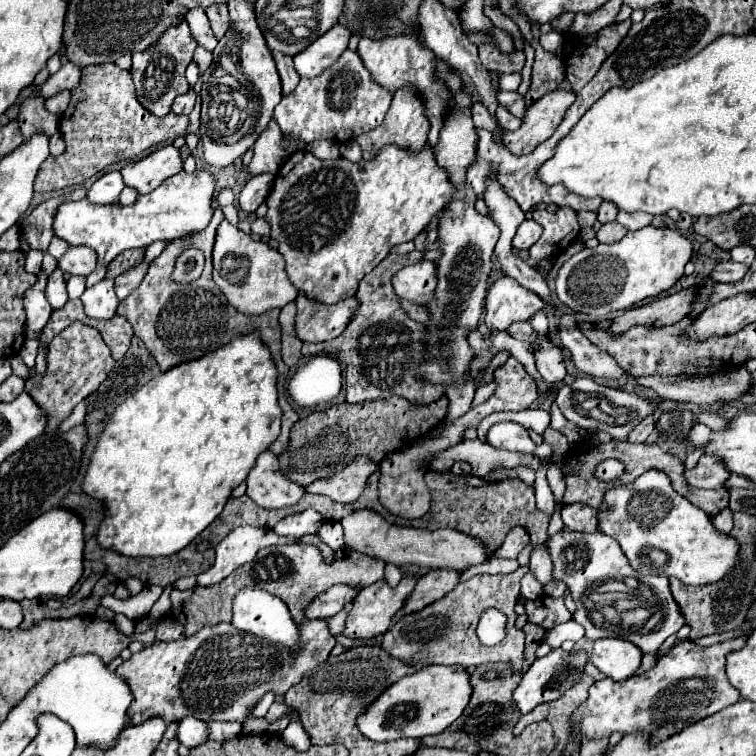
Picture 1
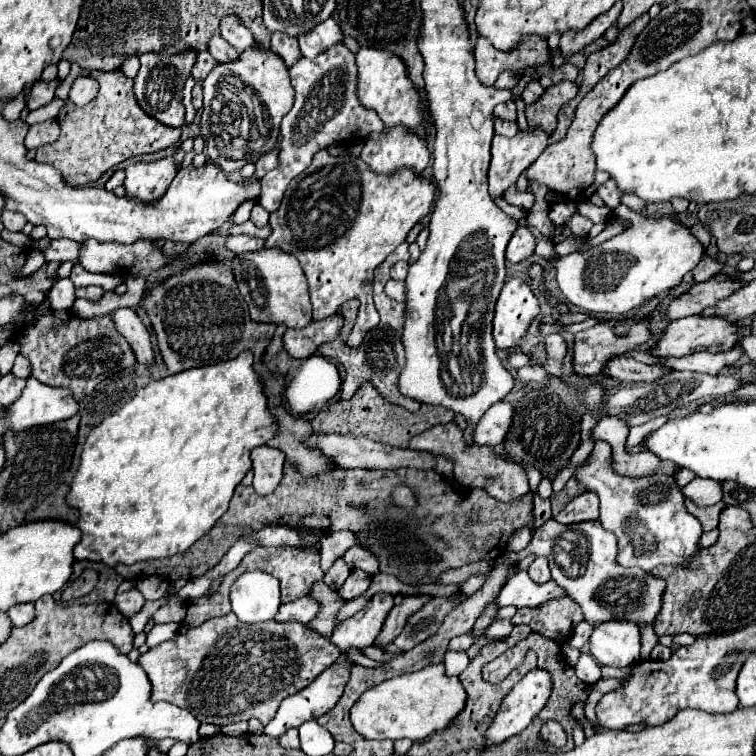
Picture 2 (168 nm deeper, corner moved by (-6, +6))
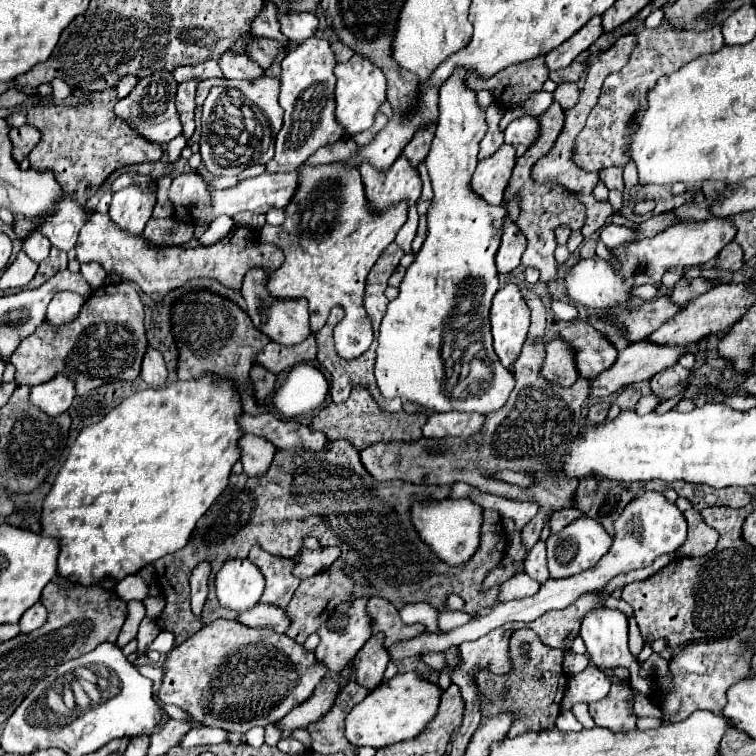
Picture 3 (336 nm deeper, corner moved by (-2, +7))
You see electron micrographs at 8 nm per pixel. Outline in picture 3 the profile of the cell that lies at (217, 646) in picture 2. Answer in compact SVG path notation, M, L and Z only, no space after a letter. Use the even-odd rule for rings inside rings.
M227 619L213 621L211 625L189 637L183 645L175 647L167 655L165 669L165 679L159 689L159 699L163 703L181 707L197 723L239 733L247 733L255 725L265 727L279 721L293 707L309 699L309 695L325 677L325 669L321 667L321 663L317 663L313 651L305 651L303 645L289 639L287 635L269 629L241 627L241 623Z

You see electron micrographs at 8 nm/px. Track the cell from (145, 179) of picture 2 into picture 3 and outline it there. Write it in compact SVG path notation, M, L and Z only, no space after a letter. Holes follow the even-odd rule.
M139 187L121 189L113 193L113 201L109 205L109 217L119 229L127 231L129 235L141 235L151 217L155 199L157 195L153 191L143 193Z

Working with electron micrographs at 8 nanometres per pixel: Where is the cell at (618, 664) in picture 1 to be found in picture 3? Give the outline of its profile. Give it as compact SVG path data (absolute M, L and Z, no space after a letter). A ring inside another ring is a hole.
M599 607L589 611L583 617L581 623L581 639L587 645L587 655L591 657L593 665L597 665L599 669L613 669L613 667L627 667L630 672L631 684L644 696L652 696L654 688L654 676L646 671L639 670L637 659L631 655L629 647L627 647L627 615L621 613L619 609L607 609L607 607Z

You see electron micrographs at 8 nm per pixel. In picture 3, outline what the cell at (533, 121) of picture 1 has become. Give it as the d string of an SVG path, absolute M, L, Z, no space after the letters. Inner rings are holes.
M503 145L497 151L497 155L479 161L469 183L471 191L489 205L499 205L513 167L515 167L515 147Z

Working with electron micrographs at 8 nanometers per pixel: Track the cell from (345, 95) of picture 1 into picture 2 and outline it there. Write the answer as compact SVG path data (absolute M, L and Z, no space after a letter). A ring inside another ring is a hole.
M335 44L333 48L325 50L317 60L301 58L291 70L291 84L295 88L295 104L289 114L283 116L281 122L281 152L279 152L279 166L267 172L261 178L261 196L259 204L273 212L281 204L281 196L289 184L289 180L309 166L309 160L319 150L327 148L331 142L355 142L363 140L371 132L379 132L385 128L379 114L371 108L365 108L357 100L357 64L355 54L345 44Z

